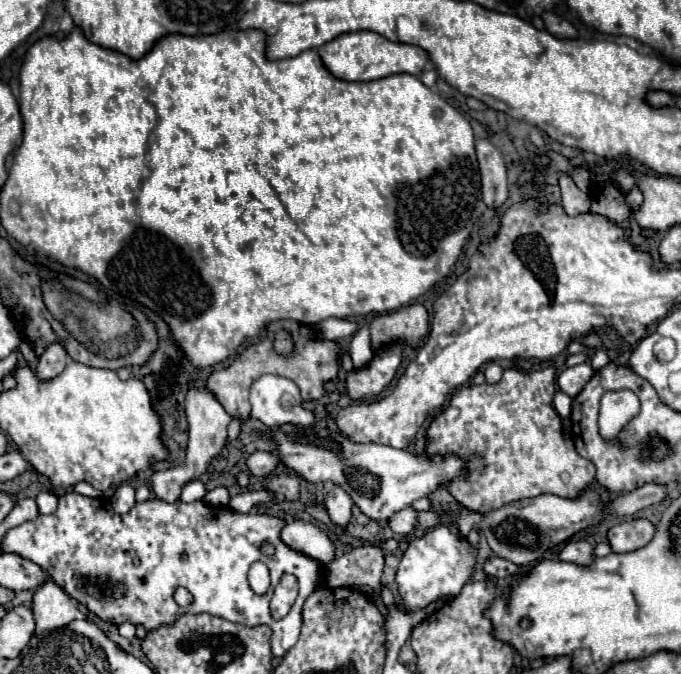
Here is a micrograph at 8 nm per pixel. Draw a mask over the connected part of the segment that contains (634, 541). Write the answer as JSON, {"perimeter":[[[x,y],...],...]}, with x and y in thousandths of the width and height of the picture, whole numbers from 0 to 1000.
{"perimeter":[[[925,772],[905,777],[893,786],[893,801],[902,819],[931,819],[943,810],[949,810],[960,798],[963,780],[954,772]]]}

